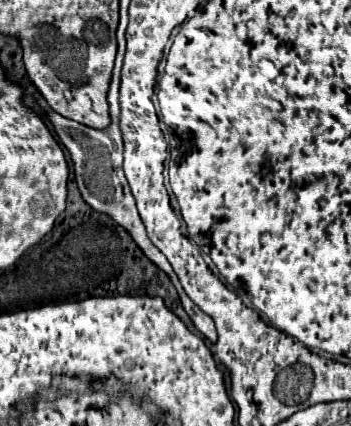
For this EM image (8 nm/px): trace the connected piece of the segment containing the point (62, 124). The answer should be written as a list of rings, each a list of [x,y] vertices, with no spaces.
[[[117,80],[113,82],[113,88],[109,88],[111,126],[109,126],[109,130],[101,130],[101,132],[99,132],[99,130],[93,130],[93,128],[89,128],[89,126],[77,124],[77,122],[73,122],[73,120],[67,120],[67,118],[59,116],[59,114],[55,114],[55,112],[47,106],[47,102],[43,100],[43,96],[41,96],[39,92],[35,94],[35,98],[37,98],[37,102],[45,108],[45,114],[47,114],[47,118],[49,118],[51,128],[55,130],[59,142],[61,142],[61,144],[69,150],[69,154],[71,154],[71,160],[73,160],[73,166],[75,166],[75,182],[77,182],[77,186],[79,186],[79,192],[81,192],[83,200],[85,200],[93,210],[111,216],[119,226],[123,226],[123,228],[131,234],[131,238],[133,238],[135,244],[143,250],[143,254],[171,278],[171,282],[175,284],[175,288],[179,290],[179,294],[181,294],[181,298],[183,298],[185,312],[187,312],[189,318],[193,320],[195,328],[197,328],[209,342],[215,344],[215,342],[217,342],[217,332],[215,332],[213,320],[211,320],[203,310],[199,310],[199,308],[185,296],[185,292],[183,292],[183,288],[181,288],[181,284],[179,284],[179,280],[177,280],[177,276],[175,276],[171,264],[167,262],[167,258],[165,258],[165,256],[151,244],[151,240],[147,238],[145,226],[143,226],[143,222],[141,222],[141,218],[139,218],[139,212],[137,212],[137,208],[135,208],[135,198],[133,198],[133,194],[131,194],[131,190],[129,190],[127,178],[123,176],[123,134],[121,134],[121,130],[119,130],[119,90],[117,90]]]

